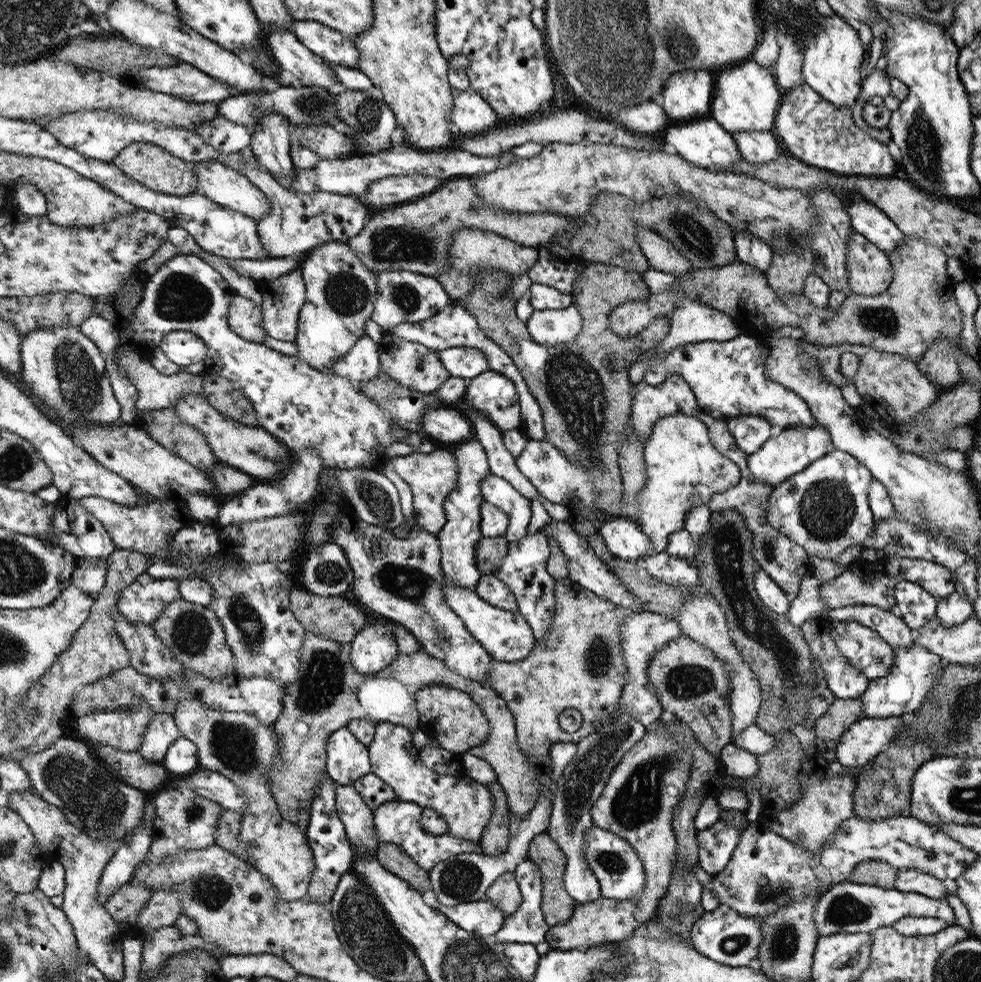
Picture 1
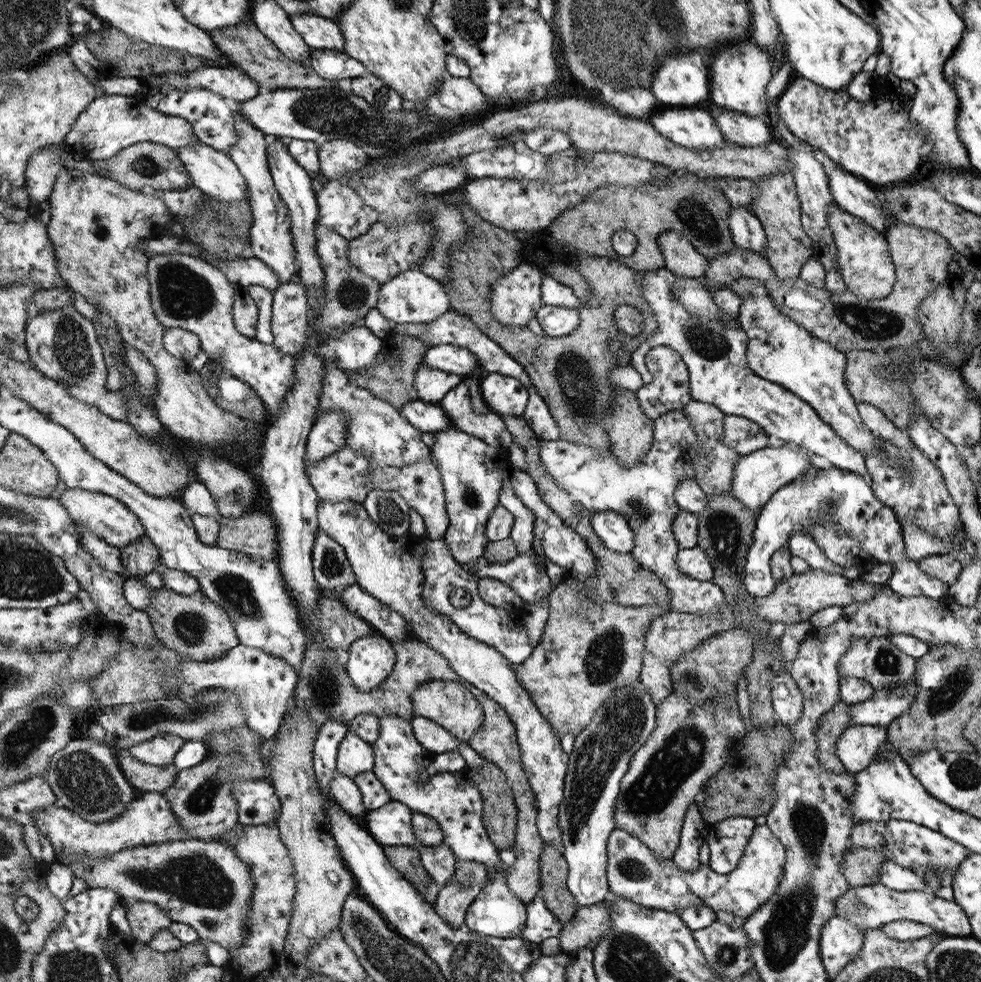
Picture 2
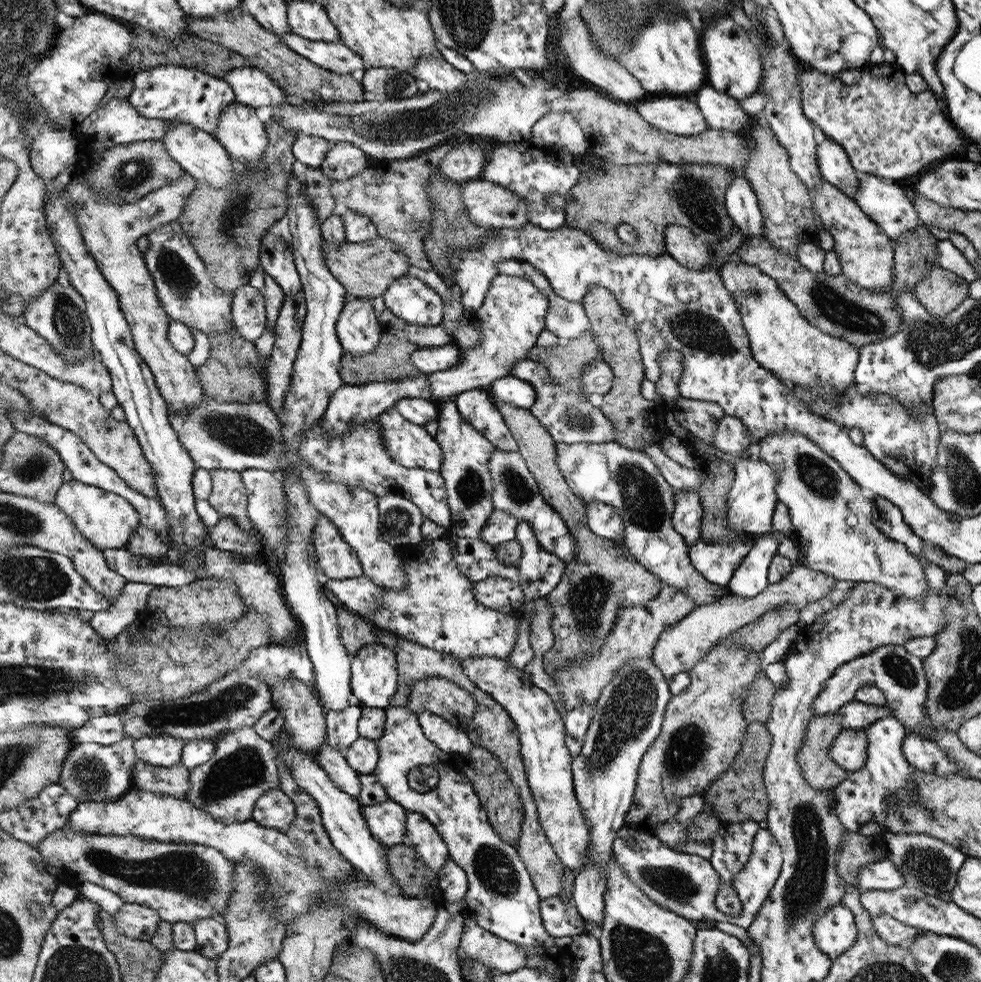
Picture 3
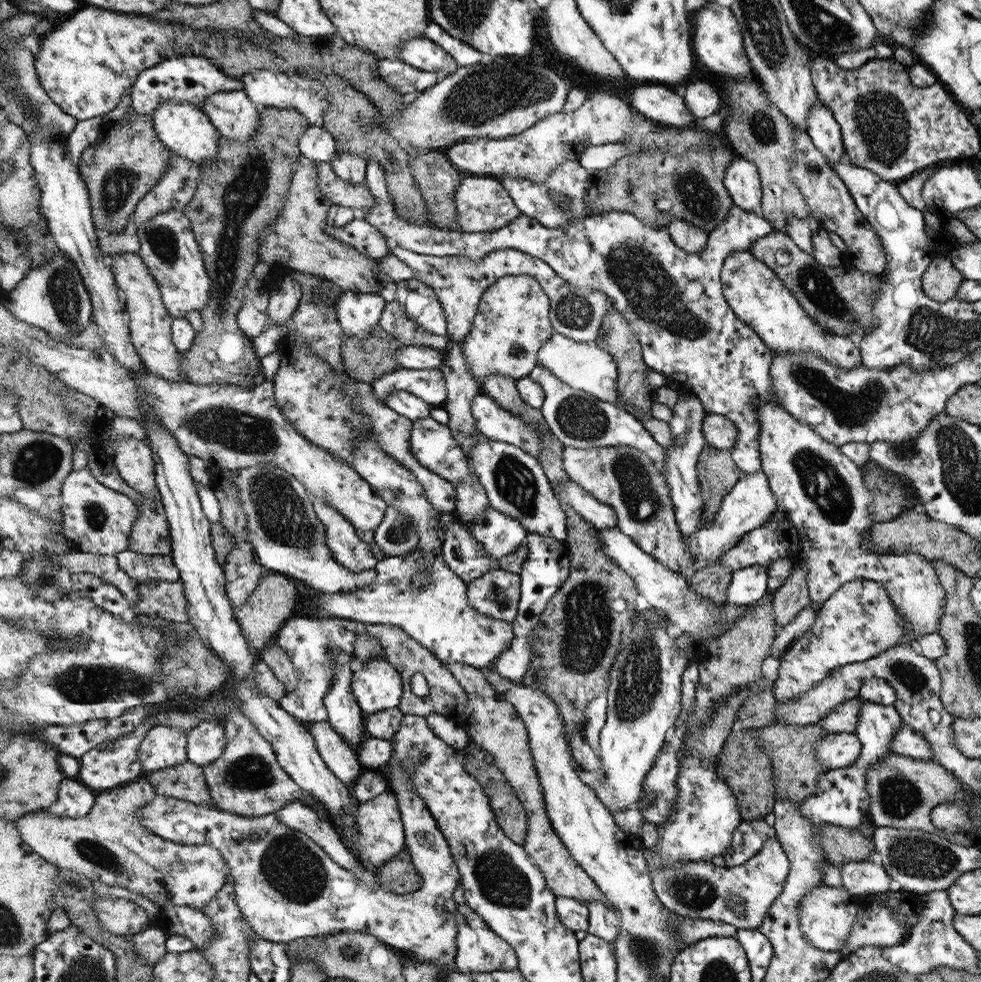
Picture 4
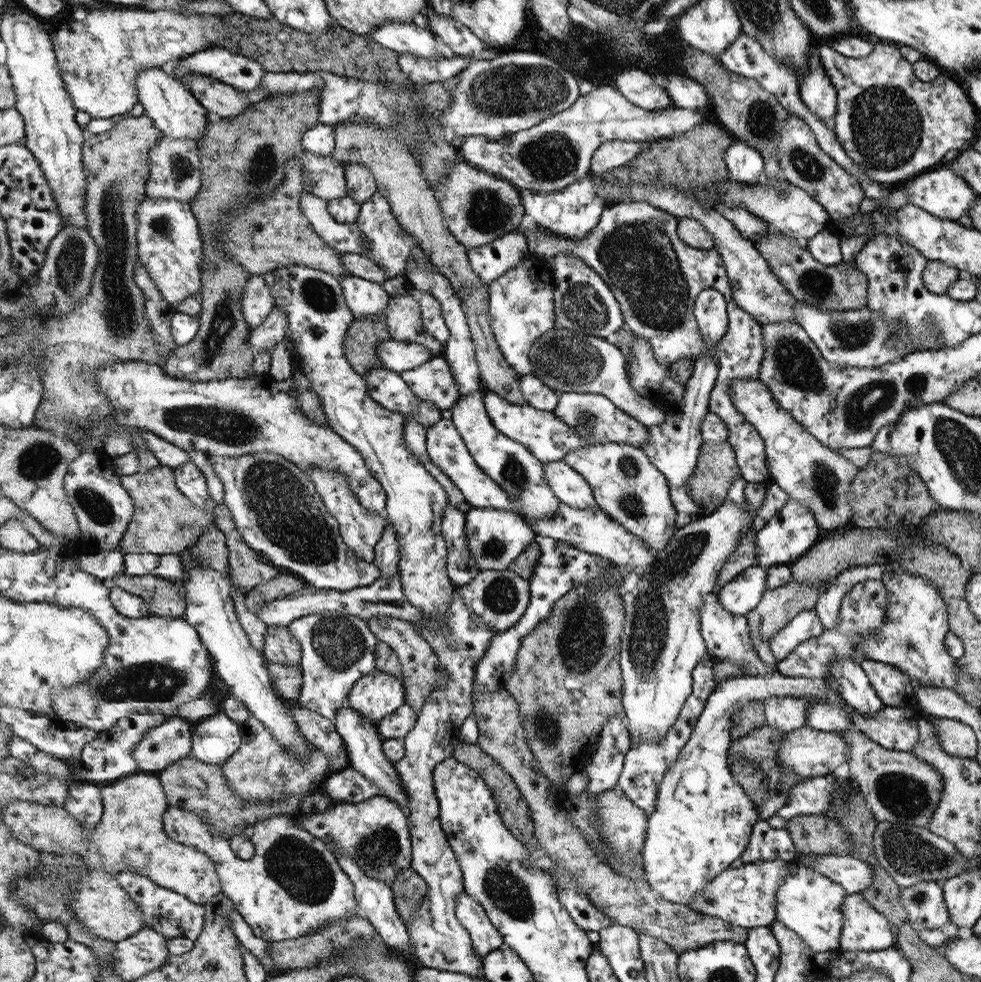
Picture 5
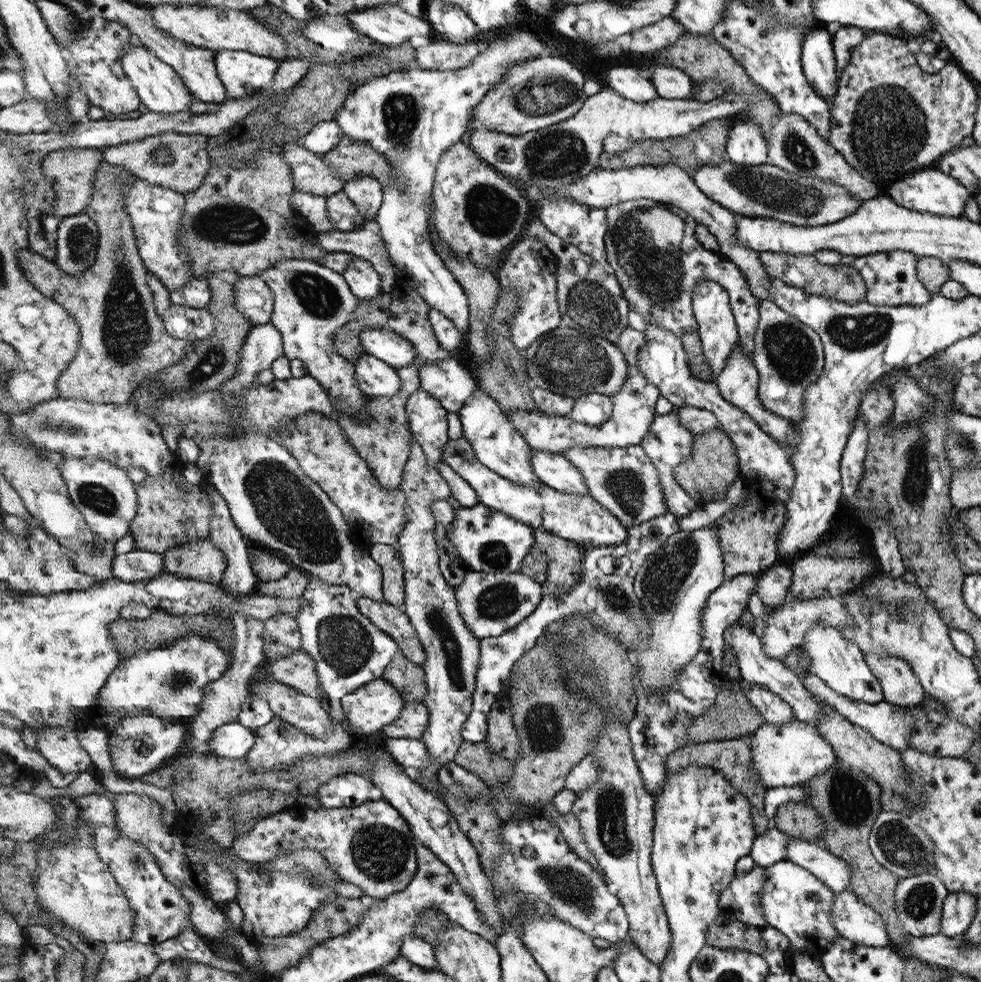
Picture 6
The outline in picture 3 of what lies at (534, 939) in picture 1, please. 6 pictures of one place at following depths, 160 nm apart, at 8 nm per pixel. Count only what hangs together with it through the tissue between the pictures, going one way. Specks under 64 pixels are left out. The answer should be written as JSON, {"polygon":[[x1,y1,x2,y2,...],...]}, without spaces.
{"polygon":[[557,896,541,900,540,916,546,932,552,938,575,937,583,932,586,921,571,902,562,902]]}

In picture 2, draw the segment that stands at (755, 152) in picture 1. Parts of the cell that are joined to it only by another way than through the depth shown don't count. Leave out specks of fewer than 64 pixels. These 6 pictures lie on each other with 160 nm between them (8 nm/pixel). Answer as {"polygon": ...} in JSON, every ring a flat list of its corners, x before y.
{"polygon":[[710,102,707,109,713,110,713,108,718,109,715,121,720,132,723,132,726,142,742,147,758,147,766,145,774,139,770,122,742,113,726,111]]}

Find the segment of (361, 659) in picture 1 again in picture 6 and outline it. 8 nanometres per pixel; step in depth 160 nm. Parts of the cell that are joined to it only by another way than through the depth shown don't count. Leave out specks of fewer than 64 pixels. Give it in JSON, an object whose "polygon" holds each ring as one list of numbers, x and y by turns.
{"polygon":[[383,678,352,691,342,699,344,721,350,733,366,738,394,723,402,714,402,697,399,689]]}

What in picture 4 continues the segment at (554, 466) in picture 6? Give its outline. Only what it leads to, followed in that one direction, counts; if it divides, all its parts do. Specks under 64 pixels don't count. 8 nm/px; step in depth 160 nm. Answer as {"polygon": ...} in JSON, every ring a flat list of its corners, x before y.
{"polygon":[[567,478,559,486,559,500,570,505,577,513,580,513,584,520,591,522,597,530,603,528,616,528,618,526,618,513,612,507,596,500,588,494,577,482]]}

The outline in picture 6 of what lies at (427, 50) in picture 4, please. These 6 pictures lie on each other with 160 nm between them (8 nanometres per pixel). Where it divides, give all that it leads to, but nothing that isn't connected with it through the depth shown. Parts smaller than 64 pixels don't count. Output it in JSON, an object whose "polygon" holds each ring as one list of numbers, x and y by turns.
{"polygon":[[398,4,355,10,346,16,357,32,390,48,409,42,412,36,418,34,429,39,435,36,431,24,425,18,419,19,406,13]]}

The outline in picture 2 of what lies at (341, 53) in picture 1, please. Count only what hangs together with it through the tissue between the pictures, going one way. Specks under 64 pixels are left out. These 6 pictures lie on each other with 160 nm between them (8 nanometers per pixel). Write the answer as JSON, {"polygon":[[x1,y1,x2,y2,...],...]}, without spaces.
{"polygon":[[303,12,291,17,291,23,303,35,310,48,346,49,346,40,337,20]]}

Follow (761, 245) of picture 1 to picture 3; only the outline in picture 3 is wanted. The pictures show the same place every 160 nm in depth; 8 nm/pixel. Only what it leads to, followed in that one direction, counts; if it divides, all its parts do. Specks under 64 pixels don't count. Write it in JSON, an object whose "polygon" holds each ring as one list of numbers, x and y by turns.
{"polygon":[[742,174,734,175,726,189,725,207,733,224,744,234,748,234,749,238,764,232,763,213,756,192,748,178]]}

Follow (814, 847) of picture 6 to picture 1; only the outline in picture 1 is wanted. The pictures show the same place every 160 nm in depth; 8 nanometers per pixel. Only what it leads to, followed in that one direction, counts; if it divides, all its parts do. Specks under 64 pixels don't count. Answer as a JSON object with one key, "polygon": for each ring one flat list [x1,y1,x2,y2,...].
{"polygon":[[913,869,897,872,895,889,902,892,924,893,924,896,936,899,944,899,951,893,946,889,944,881]]}

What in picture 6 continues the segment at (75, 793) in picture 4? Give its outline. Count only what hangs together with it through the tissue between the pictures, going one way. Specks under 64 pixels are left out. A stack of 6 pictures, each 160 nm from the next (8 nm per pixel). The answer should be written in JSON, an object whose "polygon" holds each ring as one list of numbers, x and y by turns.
{"polygon":[[104,793,82,795,76,800,83,820,89,822,91,830,95,832,96,850,109,864,115,874,136,916,136,930,134,939,142,944,155,946,165,940,174,939,176,935,188,929,194,929,191,921,190,903,184,899,179,887,168,883,162,868,159,867,155,856,137,840,130,840,121,836,117,826,117,810,115,801]]}

